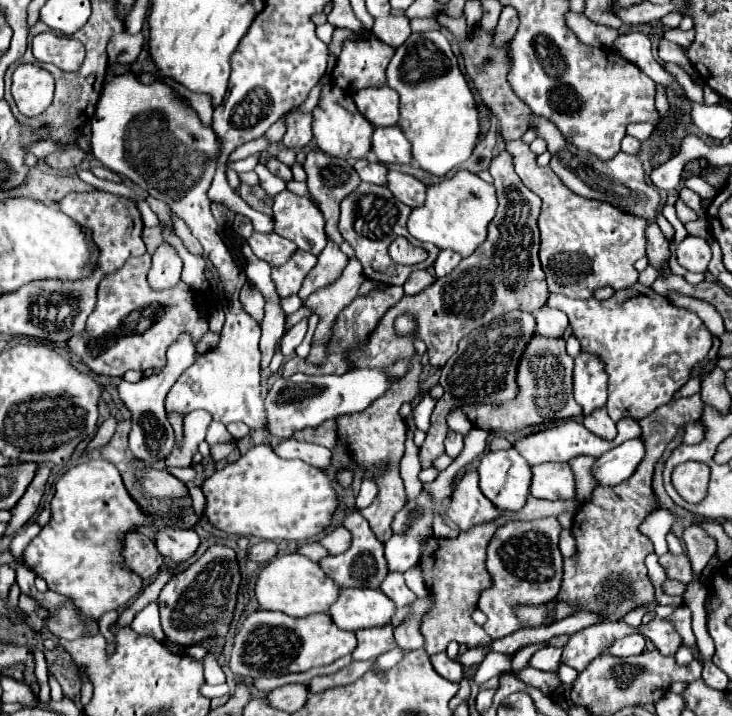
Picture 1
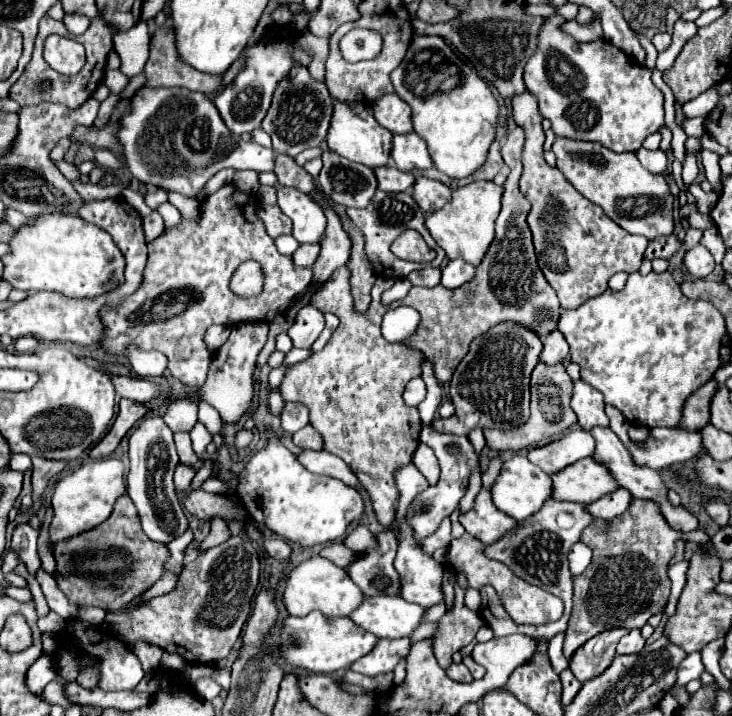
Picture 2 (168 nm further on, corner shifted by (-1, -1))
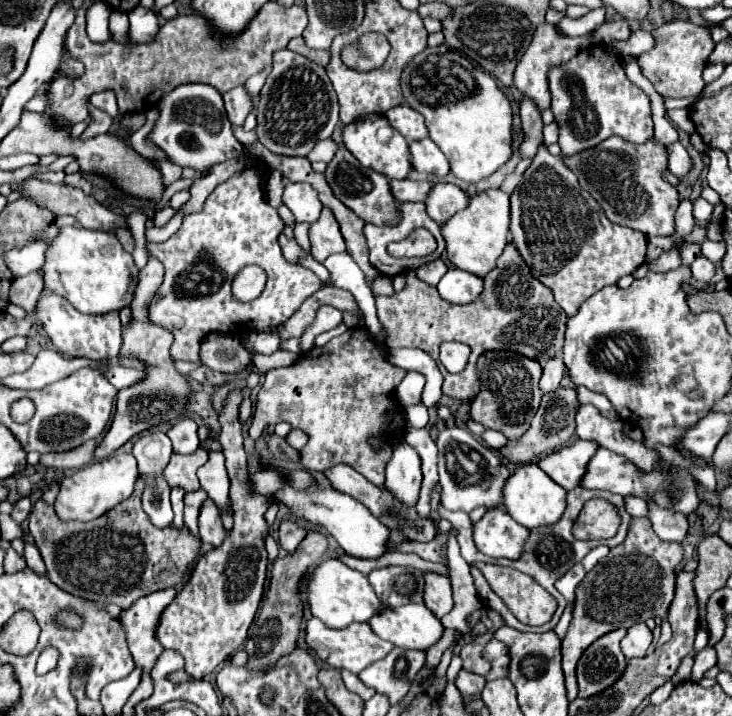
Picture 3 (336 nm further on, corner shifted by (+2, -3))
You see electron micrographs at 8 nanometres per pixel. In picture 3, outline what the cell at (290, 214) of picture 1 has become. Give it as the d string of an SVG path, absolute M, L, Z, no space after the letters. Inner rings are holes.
M305 182L287 184L283 204L295 214L297 222L309 222L309 224L313 224L319 218L323 208L317 198L317 190Z

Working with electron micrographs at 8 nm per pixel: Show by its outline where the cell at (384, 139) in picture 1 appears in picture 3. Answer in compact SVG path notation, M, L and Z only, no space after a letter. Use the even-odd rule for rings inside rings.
M425 138L419 142L409 142L409 150L411 150L411 160L413 160L415 170L429 172L439 178L443 178L451 172L447 156L437 148L437 144L431 138Z

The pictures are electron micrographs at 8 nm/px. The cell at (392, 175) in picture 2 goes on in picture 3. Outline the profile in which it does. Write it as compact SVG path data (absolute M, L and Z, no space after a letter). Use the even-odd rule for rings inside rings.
M391 180L393 196L399 202L425 202L433 188L433 182L415 182L415 180Z

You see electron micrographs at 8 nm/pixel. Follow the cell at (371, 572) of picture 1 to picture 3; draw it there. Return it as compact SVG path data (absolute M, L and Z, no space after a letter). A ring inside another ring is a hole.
M389 566L373 570L369 582L387 608L405 606L411 602L423 602L425 590L425 572L405 566Z

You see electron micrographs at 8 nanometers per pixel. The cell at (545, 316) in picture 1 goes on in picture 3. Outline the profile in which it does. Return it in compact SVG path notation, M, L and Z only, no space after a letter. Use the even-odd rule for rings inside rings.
M559 356L547 360L543 364L543 376L541 376L541 382L539 382L539 388L543 392L555 392L559 388L559 382L563 378L563 372L565 372L565 364Z

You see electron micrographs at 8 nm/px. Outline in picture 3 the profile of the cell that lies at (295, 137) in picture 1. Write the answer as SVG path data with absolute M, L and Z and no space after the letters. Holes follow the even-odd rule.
M283 48L273 54L273 68L261 90L257 106L257 138L271 152L283 156L307 156L319 140L331 136L339 122L339 104L323 66Z

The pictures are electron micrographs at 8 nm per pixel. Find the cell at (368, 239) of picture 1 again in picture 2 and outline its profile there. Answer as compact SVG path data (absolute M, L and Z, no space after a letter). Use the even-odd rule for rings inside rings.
M376 190L376 194L372 196L372 202L368 204L368 208L348 208L346 210L350 220L356 224L356 228L362 232L364 236L364 250L368 254L368 260L372 262L374 266L374 272L376 276L380 278L406 278L412 270L418 270L418 268L424 268L424 266L440 266L442 260L446 258L444 250L432 240L432 236L428 234L428 230L424 228L424 210L418 208L418 204L412 200L412 196L408 192L400 192L400 194L384 194L380 190ZM372 214L374 214L374 220L372 220ZM404 230L416 230L422 234L422 238L426 240L426 244L436 250L436 258L432 260L432 264L410 264L406 260L400 260L396 258L392 252L390 252L390 244L394 242L394 238L398 238Z

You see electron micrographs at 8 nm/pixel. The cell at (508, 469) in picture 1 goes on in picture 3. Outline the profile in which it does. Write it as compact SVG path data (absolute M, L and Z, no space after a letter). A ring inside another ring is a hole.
M535 462L519 466L507 480L503 494L505 494L505 508L509 516L529 530L539 528L543 524L555 524L567 508L567 490L555 484Z

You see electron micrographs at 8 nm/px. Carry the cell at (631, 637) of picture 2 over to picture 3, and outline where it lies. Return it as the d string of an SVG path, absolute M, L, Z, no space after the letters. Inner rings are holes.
M645 622L635 624L627 630L627 636L621 640L621 650L627 658L639 658L647 654L647 648L651 646L651 630L645 626Z

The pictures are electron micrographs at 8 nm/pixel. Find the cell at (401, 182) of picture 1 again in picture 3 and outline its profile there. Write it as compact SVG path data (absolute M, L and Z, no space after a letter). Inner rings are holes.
M439 182L429 192L429 198L425 200L425 206L427 206L427 214L437 224L445 224L455 212L469 206L469 196L467 196L467 192L463 192L455 184Z

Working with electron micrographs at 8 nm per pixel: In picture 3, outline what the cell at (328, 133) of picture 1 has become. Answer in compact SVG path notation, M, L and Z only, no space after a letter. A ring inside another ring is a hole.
M367 116L361 118L353 124L347 124L343 128L343 144L347 146L349 152L353 152L353 156L365 166L365 168L373 168L379 174L385 174L387 178L397 178L397 180L405 180L409 176L409 172L413 170L411 158L409 158L409 144L407 140L389 126L389 122L385 120L385 116Z

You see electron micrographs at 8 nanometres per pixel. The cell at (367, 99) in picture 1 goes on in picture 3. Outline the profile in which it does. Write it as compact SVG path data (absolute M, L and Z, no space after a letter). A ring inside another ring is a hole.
M407 104L391 108L385 116L387 116L389 124L397 132L401 132L407 140L423 140L429 136L427 128L425 128L425 118L421 118L419 112L409 108Z

